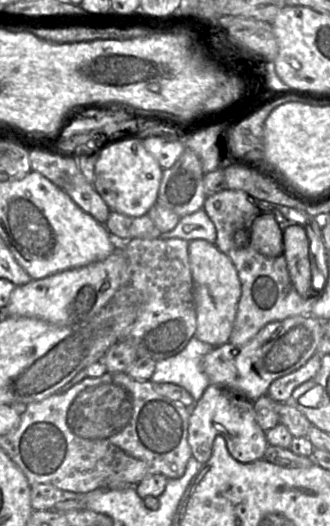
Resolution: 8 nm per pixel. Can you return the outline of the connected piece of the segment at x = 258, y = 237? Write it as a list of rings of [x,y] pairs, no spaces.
[[[261,214],[251,225],[251,245],[262,255],[276,257],[283,252],[282,231],[272,214]]]

